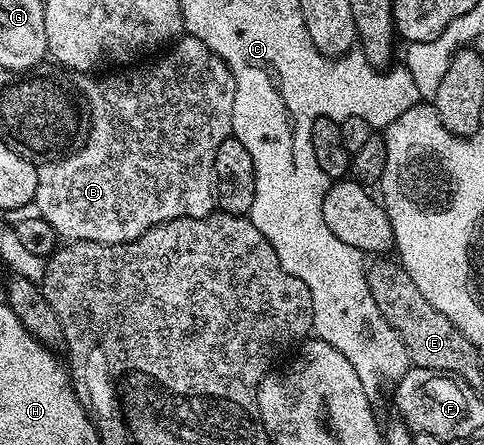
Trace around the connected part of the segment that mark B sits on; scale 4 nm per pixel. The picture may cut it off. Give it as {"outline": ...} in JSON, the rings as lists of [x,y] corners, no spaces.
{"outline":[[[189,35],[175,40],[152,67],[136,65],[110,75],[87,75],[83,80],[89,107],[90,134],[80,149],[58,161],[38,165],[37,212],[53,225],[59,238],[105,245],[130,242],[144,231],[172,219],[202,218],[213,212],[216,150],[233,129],[235,83],[231,71],[206,44]]]}

